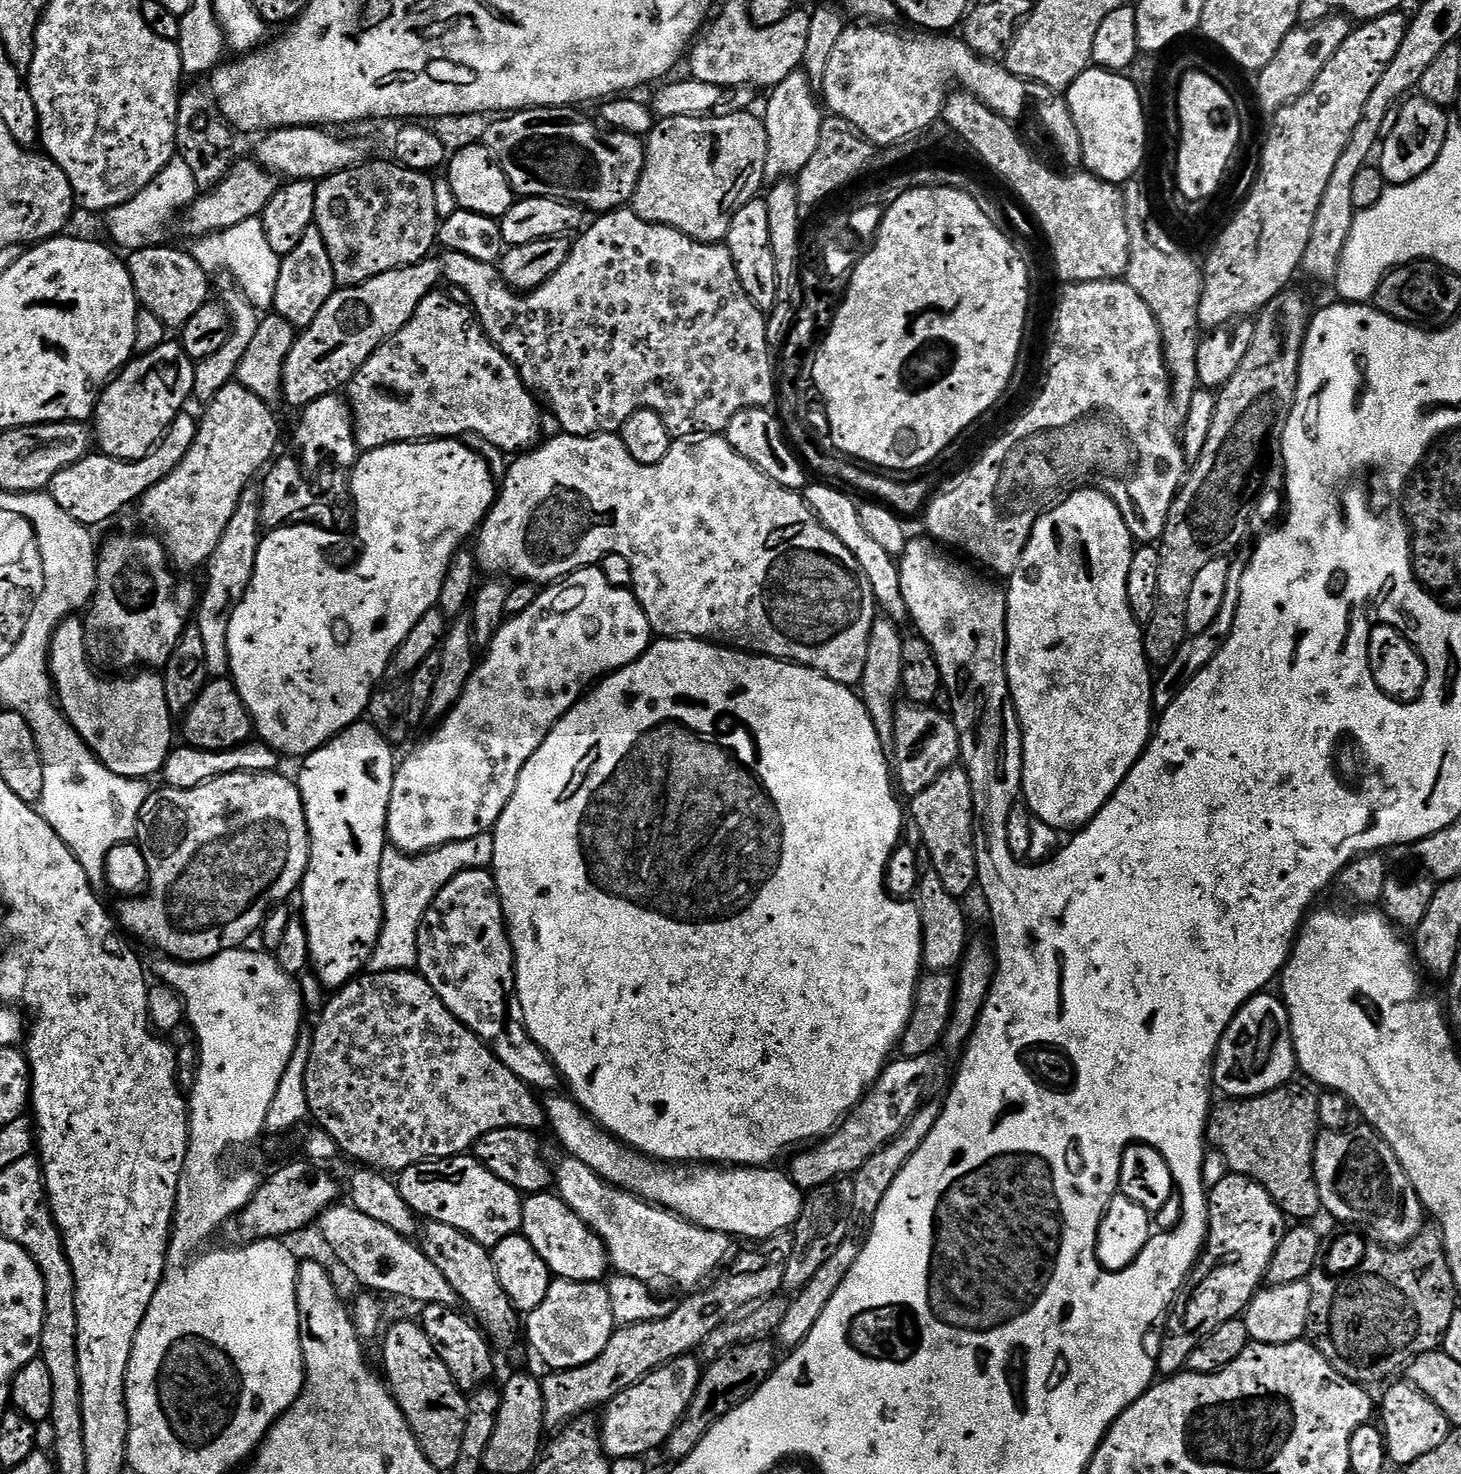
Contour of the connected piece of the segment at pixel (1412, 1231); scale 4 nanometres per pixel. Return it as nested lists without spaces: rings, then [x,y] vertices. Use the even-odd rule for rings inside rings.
[[[1371,1126],[1355,1128],[1350,1134],[1321,1131],[1316,1138],[1314,1150],[1314,1174],[1323,1211],[1329,1212],[1334,1219],[1341,1220],[1344,1224],[1357,1224],[1358,1227],[1365,1228],[1380,1243],[1377,1245],[1387,1246],[1389,1249],[1403,1248],[1425,1227],[1426,1213],[1420,1199],[1416,1197],[1408,1172],[1402,1162],[1398,1162],[1392,1147]]]

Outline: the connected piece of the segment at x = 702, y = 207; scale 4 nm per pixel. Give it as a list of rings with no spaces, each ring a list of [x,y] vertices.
[[[751,111],[661,119],[646,137],[644,169],[630,204],[642,219],[676,228],[704,244],[727,241],[730,222],[746,202],[757,199],[765,187],[767,126]]]

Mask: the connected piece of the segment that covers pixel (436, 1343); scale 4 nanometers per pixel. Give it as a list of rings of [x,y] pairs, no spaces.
[[[430,1304],[421,1312],[424,1313],[418,1317],[418,1320],[426,1338],[430,1338],[430,1346],[438,1350],[438,1358],[446,1362],[446,1370],[450,1370],[457,1387],[465,1394],[472,1394],[477,1389],[485,1387],[491,1381],[488,1379],[496,1368],[495,1362],[492,1361],[493,1345],[489,1337],[463,1311],[456,1308]]]

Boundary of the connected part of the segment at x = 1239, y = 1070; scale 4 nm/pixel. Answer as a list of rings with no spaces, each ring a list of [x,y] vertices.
[[[1261,994],[1252,996],[1234,1014],[1228,1023],[1228,1029],[1222,1034],[1219,1046],[1216,1047],[1214,1061],[1214,1084],[1220,1088],[1228,1098],[1247,1098],[1261,1096],[1273,1092],[1276,1088],[1285,1087],[1292,1076],[1292,1071],[1297,1071],[1296,1051],[1292,1045],[1292,1027],[1288,1021],[1288,1007],[1284,1005],[1279,995],[1268,996]]]

